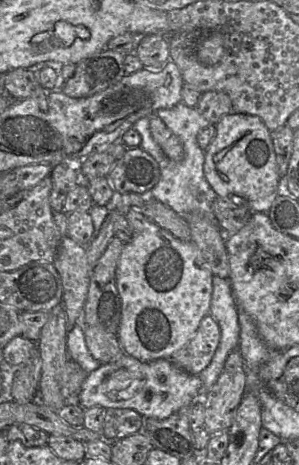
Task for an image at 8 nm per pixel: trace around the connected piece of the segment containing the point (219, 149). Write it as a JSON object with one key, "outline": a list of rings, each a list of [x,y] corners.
{"outline":[[[230,113],[223,116],[215,125],[214,138],[204,154],[204,175],[217,197],[234,204],[236,198],[243,198],[248,202],[251,214],[267,213],[280,191],[283,190],[283,178],[278,173],[271,132],[257,116],[240,113]]]}

